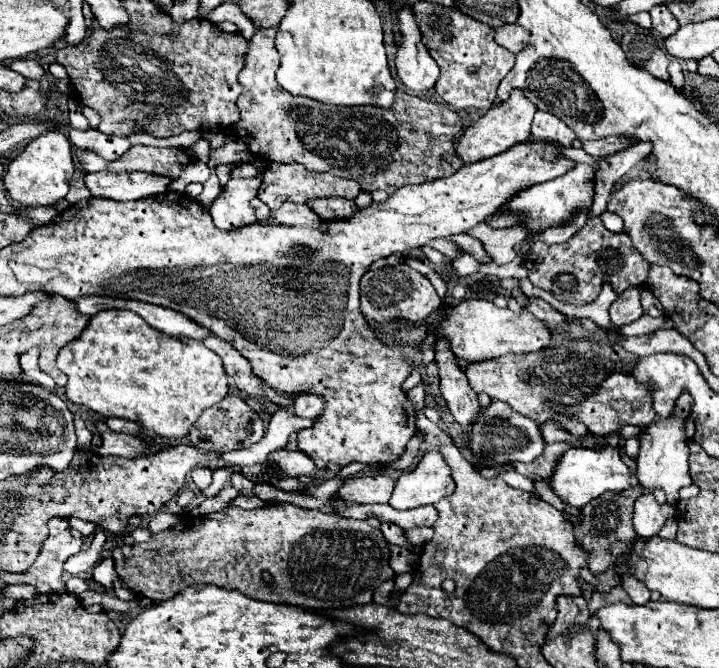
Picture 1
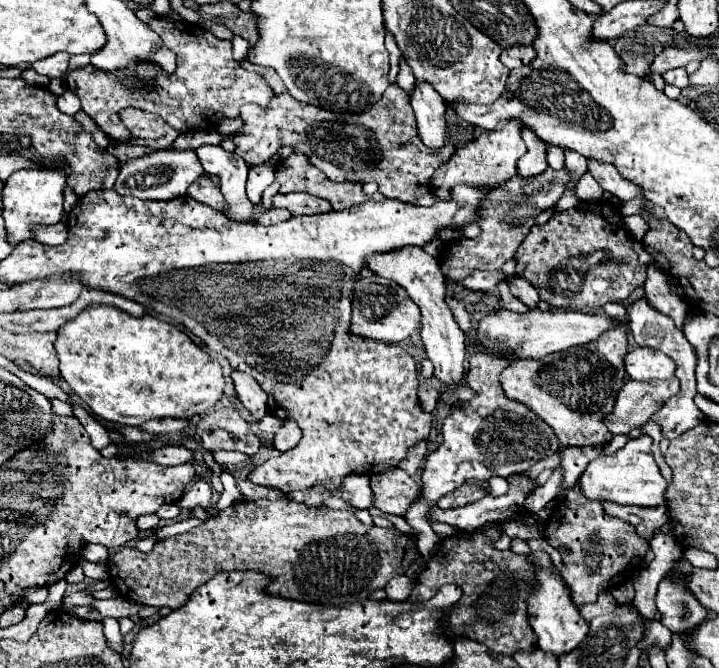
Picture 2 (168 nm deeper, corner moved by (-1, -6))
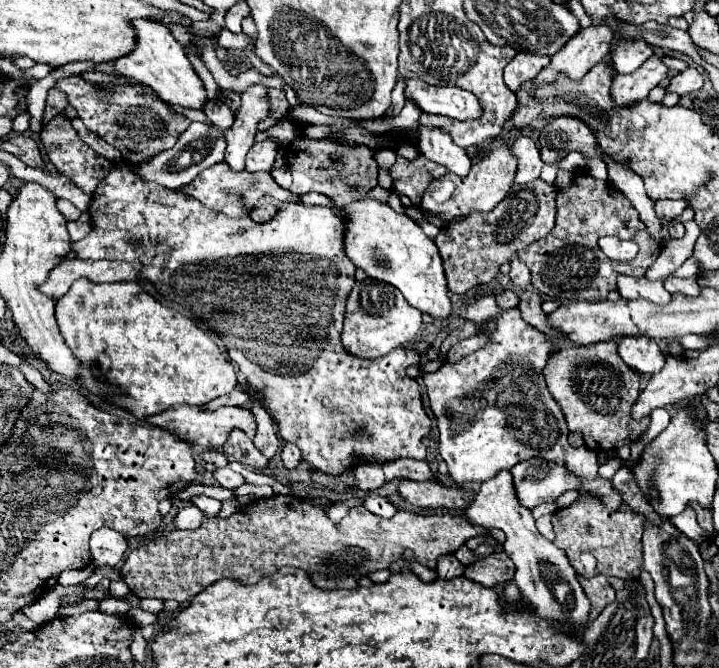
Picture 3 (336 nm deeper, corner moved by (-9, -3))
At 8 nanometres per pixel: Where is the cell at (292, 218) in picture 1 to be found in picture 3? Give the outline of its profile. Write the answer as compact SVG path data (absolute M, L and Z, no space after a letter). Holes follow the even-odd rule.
M258 201L258 203L254 205L254 209L250 211L250 219L254 219L256 223L270 221L270 219L274 217L274 211L276 211L274 203L270 203L270 201Z

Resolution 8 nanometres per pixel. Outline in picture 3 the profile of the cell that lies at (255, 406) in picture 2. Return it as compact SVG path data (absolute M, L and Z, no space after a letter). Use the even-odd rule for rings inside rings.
M258 401L254 403L252 411L254 411L254 417L258 419L258 433L256 433L256 437L254 437L252 441L254 441L254 445L258 447L258 451L260 451L268 461L272 461L274 455L280 451L280 437L278 437L278 433L274 431L272 417L264 411L264 407L262 407Z

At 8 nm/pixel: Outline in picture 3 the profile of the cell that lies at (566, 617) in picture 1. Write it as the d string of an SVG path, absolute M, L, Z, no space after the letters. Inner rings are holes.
M594 493L580 495L572 505L558 509L552 515L552 525L554 525L554 545L562 549L570 561L570 565L576 569L578 575L582 577L594 577L596 573L602 575L614 575L620 579L638 579L642 573L642 531L644 531L644 517L642 513L636 513L630 505L622 503L620 509L612 511L608 509Z

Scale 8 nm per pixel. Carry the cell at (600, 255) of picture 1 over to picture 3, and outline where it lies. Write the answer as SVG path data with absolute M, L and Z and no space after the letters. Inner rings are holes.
M586 171L574 173L574 179L566 191L558 191L556 197L556 225L550 235L542 237L538 243L522 249L518 257L528 265L532 275L532 285L542 295L558 299L562 303L570 301L602 301L616 289L610 287L610 275L626 271L626 275L644 275L650 265L660 255L660 247L650 237L646 225L640 221L638 211L626 203L622 191L608 185L608 181L598 181ZM618 235L620 239L634 241L640 251L632 261L610 261L598 249L598 237Z

